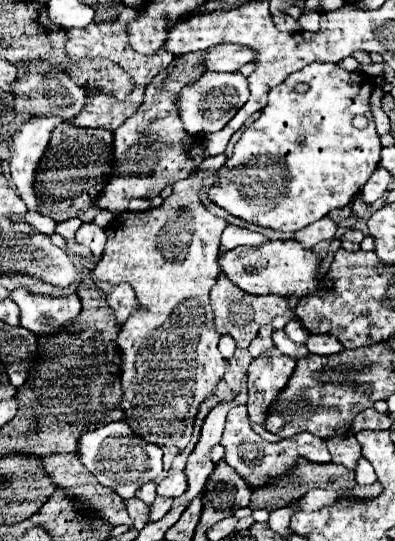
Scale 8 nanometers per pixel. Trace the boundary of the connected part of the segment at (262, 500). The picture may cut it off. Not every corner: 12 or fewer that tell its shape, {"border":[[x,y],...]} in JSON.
{"border":[[302,460],[298,472],[252,492],[250,508],[268,512],[312,488],[354,488],[354,470]]}

